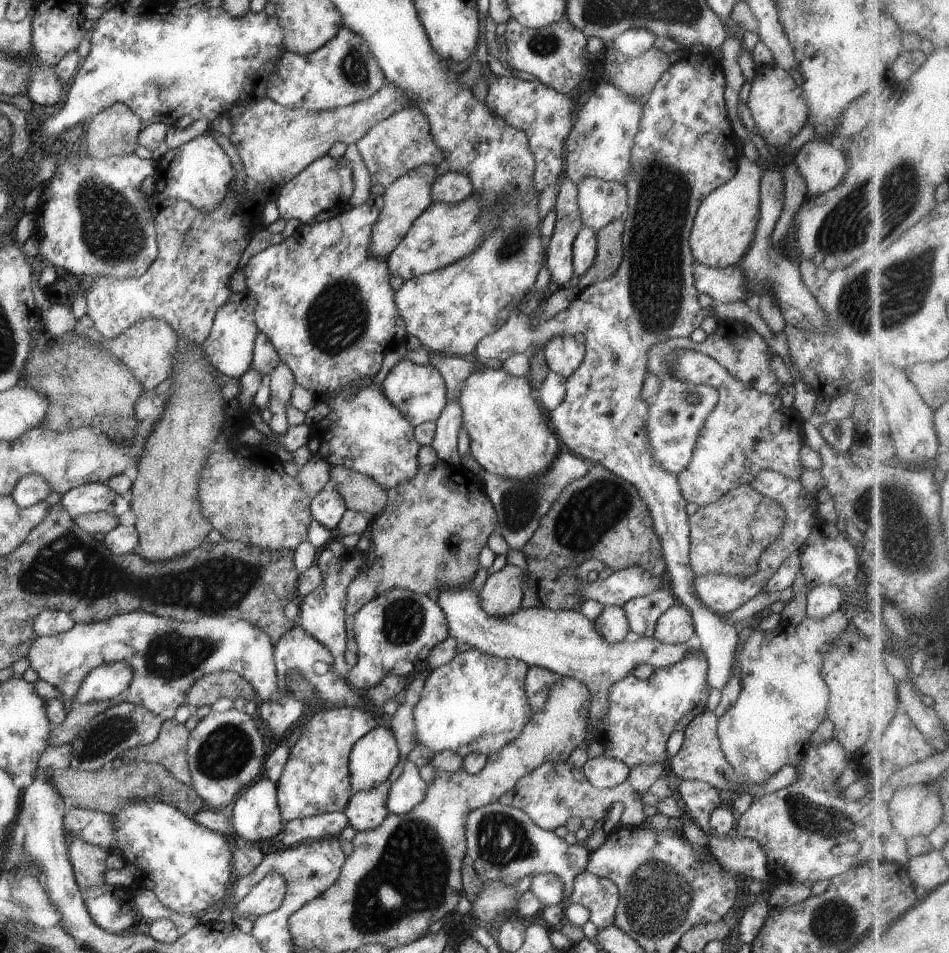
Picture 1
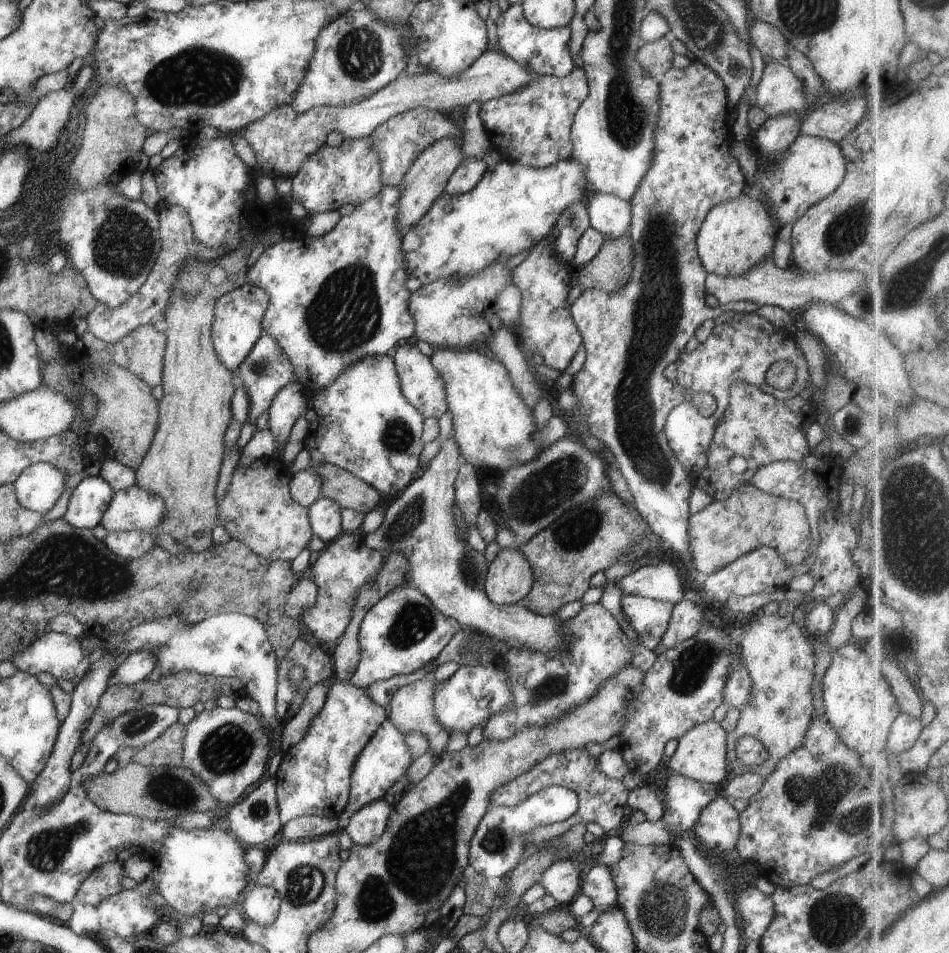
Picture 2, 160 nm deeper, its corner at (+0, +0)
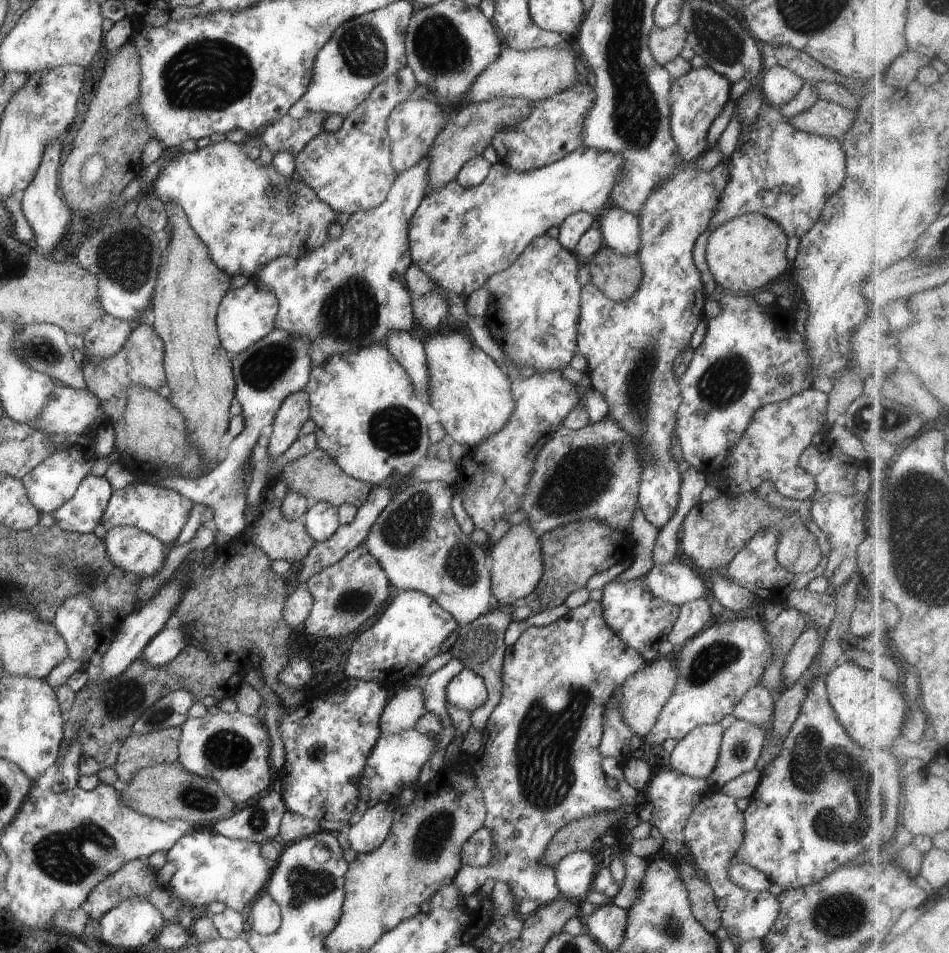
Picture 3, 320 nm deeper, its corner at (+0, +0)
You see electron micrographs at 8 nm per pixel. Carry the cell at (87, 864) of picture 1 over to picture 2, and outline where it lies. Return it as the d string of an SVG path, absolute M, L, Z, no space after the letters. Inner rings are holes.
M118 861L101 864L84 879L74 901L96 907L104 899L124 890L120 883L124 876L125 868Z

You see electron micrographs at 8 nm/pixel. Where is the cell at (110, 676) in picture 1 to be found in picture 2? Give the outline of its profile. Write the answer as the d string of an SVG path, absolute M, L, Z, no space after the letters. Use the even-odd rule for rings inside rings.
M148 650L117 657L110 685L131 685L152 677L157 672L158 658Z

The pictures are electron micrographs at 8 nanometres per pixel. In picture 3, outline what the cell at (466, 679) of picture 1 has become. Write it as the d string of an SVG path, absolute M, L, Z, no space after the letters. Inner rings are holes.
M463 668L447 684L446 698L451 704L473 712L487 701L488 693L482 676L469 668Z

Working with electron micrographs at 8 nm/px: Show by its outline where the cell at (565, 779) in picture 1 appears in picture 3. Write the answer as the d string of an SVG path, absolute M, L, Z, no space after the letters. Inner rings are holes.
M589 600L586 604L579 607L569 608L564 616L556 621L543 627L529 626L522 632L520 637L512 645L508 645L503 656L503 693L501 701L487 718L486 726L482 732L484 738L484 748L480 748L480 754L476 754L476 764L474 764L474 776L476 782L484 795L485 805L487 806L487 817L485 827L491 832L495 849L491 863L481 867L462 866L453 878L454 884L460 891L461 895L469 895L479 890L485 880L494 879L502 881L510 886L515 896L520 900L528 900L539 903L540 905L548 904L553 900L560 898L561 892L557 885L557 876L555 868L552 865L543 865L541 859L546 852L548 844L552 837L563 826L570 824L573 820L580 819L583 816L592 816L597 812L616 811L624 800L617 789L610 788L607 783L607 776L602 771L600 761L603 756L598 750L603 733L603 717L606 701L612 696L614 689L621 686L623 682L636 671L640 671L646 665L645 660L634 650L630 648L623 640L620 640L616 633L605 623L603 617L603 608L600 602Z

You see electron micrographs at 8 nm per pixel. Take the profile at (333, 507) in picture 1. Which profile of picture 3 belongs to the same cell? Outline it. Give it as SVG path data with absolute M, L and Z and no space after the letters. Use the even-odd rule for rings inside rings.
M324 501L311 503L309 509L298 520L316 543L328 540L341 525L337 507Z

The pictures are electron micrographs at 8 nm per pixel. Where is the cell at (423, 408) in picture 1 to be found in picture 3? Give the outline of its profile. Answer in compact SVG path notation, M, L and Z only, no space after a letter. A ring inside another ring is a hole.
M388 331L384 342L386 348L394 355L394 358L406 369L415 389L423 388L429 395L429 374L423 343L424 342L417 337L416 331Z

